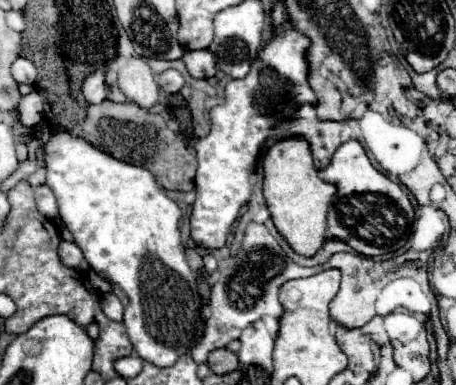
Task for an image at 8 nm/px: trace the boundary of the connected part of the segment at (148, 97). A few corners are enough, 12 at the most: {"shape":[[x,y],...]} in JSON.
{"shape":[[132,56],[118,70],[118,86],[142,108],[160,88],[146,58]]}

